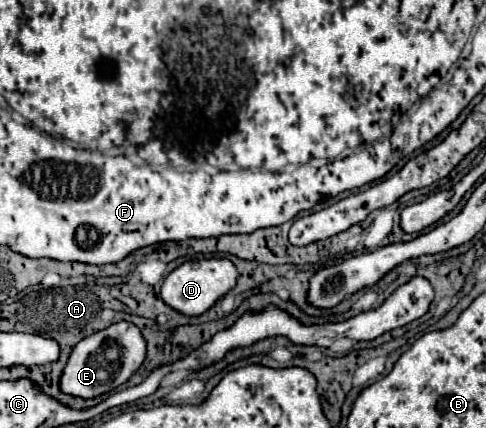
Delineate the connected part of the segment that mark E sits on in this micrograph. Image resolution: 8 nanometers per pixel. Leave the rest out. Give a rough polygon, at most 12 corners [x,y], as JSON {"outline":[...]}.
{"outline":[[133,323],[77,343],[59,379],[73,397],[123,385],[145,359]]}

